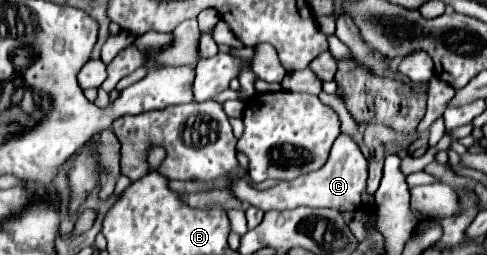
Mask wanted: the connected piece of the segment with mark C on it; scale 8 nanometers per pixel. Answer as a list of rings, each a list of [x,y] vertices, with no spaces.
[[[339,134],[339,138],[335,140],[333,148],[331,148],[331,156],[327,160],[327,164],[323,168],[319,168],[317,172],[309,172],[305,176],[299,176],[295,180],[289,182],[279,182],[273,188],[267,190],[257,190],[247,186],[245,180],[233,176],[231,184],[229,184],[229,192],[231,196],[249,202],[255,208],[261,208],[263,212],[269,210],[293,210],[299,206],[311,206],[311,208],[333,208],[333,210],[353,210],[361,206],[361,192],[365,190],[365,182],[367,182],[367,160],[359,150],[359,144],[349,136],[349,134]]]

